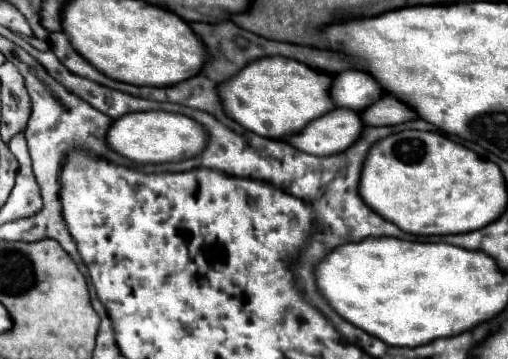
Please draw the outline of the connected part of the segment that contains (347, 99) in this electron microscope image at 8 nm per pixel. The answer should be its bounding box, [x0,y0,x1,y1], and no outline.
[329,70,383,110]

